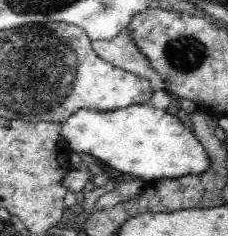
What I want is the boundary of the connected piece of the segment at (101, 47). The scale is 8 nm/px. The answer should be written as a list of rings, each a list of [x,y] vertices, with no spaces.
[[[127,30],[121,31],[112,40],[95,40],[91,47],[104,62],[147,78],[155,91],[165,87],[163,78],[139,51]]]

